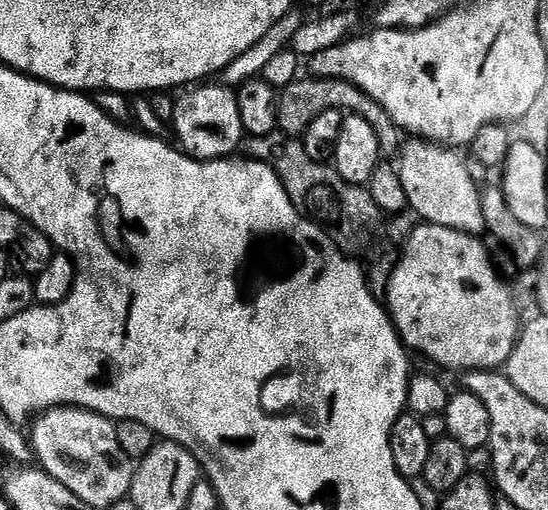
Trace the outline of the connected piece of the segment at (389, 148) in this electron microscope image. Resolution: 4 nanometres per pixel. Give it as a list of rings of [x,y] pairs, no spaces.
[[[303,75],[298,81],[289,83],[283,89],[278,90],[278,94],[278,132],[285,133],[288,137],[302,138],[303,134],[307,132],[309,123],[313,123],[313,119],[317,119],[317,115],[337,109],[347,113],[356,113],[361,115],[361,119],[368,121],[369,127],[373,127],[373,131],[377,135],[379,151],[384,158],[398,158],[405,144],[405,134],[397,123],[393,123],[389,111],[385,111],[385,107],[381,107],[381,103],[377,103],[377,99],[373,99],[368,93],[361,91],[361,87],[348,81],[342,81],[336,77]]]

